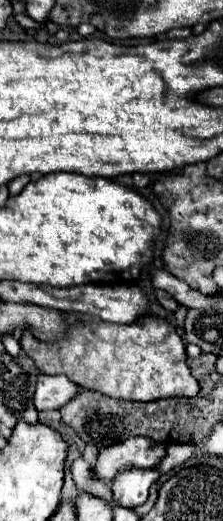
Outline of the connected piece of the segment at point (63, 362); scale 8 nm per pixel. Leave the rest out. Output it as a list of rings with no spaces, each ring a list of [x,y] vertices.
[[[160,317],[136,321],[136,325],[112,325],[106,321],[86,321],[72,325],[68,337],[56,343],[42,343],[24,331],[20,347],[36,363],[40,373],[66,375],[82,389],[100,391],[114,399],[156,401],[164,397],[194,397],[196,379],[186,365],[186,349],[174,325]]]

